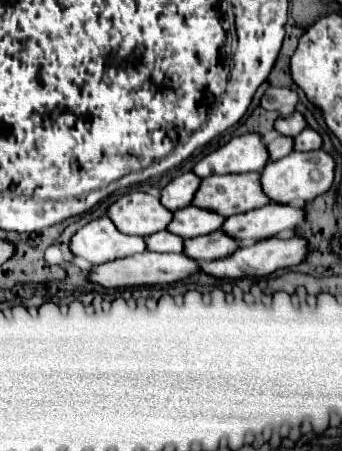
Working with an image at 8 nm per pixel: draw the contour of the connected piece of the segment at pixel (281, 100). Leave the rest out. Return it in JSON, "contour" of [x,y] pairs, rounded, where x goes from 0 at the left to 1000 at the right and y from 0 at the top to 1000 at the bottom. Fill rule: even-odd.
{"contour":[[[784,195],[766,213],[772,244],[819,244],[825,235],[860,235],[871,226],[871,208],[842,195]]]}

